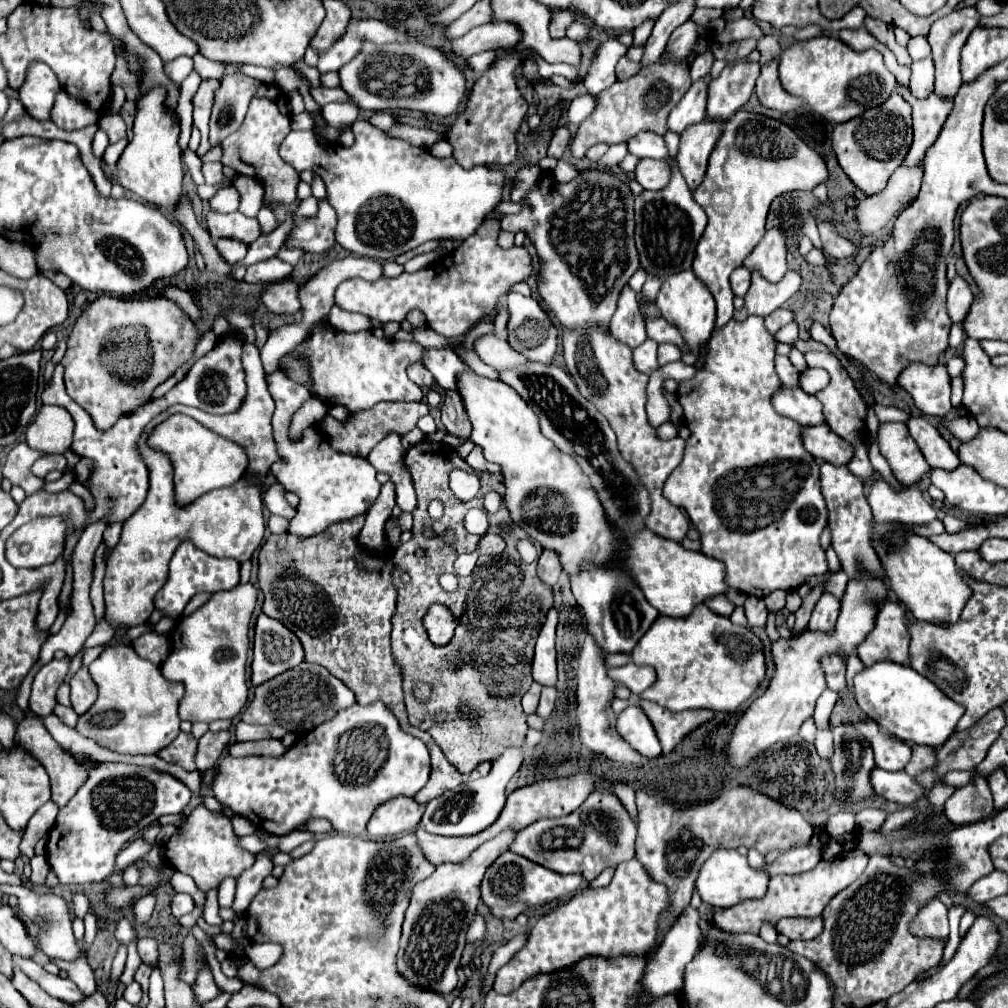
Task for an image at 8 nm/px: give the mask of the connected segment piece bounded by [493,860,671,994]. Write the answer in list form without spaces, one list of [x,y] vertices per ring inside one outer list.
[[[637,860],[619,864],[607,888],[585,888],[567,904],[545,914],[529,934],[527,946],[499,968],[493,990],[497,994],[511,994],[531,976],[569,970],[587,956],[645,956],[657,944],[659,918],[669,910],[669,904],[667,886],[655,882]]]

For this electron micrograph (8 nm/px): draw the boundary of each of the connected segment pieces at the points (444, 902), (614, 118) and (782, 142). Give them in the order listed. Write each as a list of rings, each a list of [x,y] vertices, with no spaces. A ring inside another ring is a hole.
[[[513,828],[503,830],[499,836],[485,842],[483,846],[479,846],[467,860],[457,862],[457,864],[439,864],[427,880],[423,880],[421,884],[415,884],[413,896],[411,896],[411,902],[409,902],[409,908],[405,914],[405,922],[403,922],[401,952],[397,954],[397,968],[401,968],[401,974],[407,980],[411,980],[413,984],[421,984],[423,988],[433,988],[435,992],[441,992],[441,994],[449,994],[455,990],[457,966],[459,966],[459,960],[461,960],[463,950],[465,950],[465,932],[467,932],[467,928],[477,912],[477,904],[481,900],[479,886],[481,886],[483,874],[485,874],[487,866],[491,866],[497,860],[497,856],[501,856],[503,852],[509,850],[517,832],[519,830],[513,830]]]
[[[685,62],[643,66],[635,76],[615,82],[597,96],[595,112],[585,122],[579,124],[579,130],[571,142],[573,158],[583,158],[587,150],[599,142],[605,144],[629,142],[643,130],[665,134],[667,116],[673,110],[673,106],[681,100],[681,96],[689,90],[689,84],[691,84],[689,66]]]
[[[739,110],[731,120],[723,126],[723,136],[717,142],[715,150],[711,152],[707,174],[699,188],[693,192],[697,204],[705,210],[709,224],[705,234],[701,236],[693,260],[693,272],[701,278],[717,302],[717,322],[715,328],[723,328],[733,318],[733,290],[729,286],[729,274],[743,264],[743,260],[751,254],[751,250],[759,244],[765,234],[765,218],[769,212],[769,204],[785,192],[791,190],[813,190],[815,186],[823,184],[829,178],[827,164],[819,152],[815,152],[807,142],[803,142],[787,124],[767,118],[763,114]]]

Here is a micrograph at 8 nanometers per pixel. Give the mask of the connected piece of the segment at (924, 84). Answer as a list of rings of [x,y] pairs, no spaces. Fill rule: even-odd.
[[[917,60],[911,64],[911,94],[915,98],[927,98],[933,92],[933,84],[935,84],[935,68],[933,68],[933,60]]]

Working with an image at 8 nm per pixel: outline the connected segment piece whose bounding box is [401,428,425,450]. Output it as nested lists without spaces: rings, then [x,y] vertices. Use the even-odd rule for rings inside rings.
[[[415,428],[415,430],[407,432],[405,436],[401,436],[401,444],[403,444],[403,448],[407,448],[407,450],[409,450],[411,446],[419,444],[423,438],[425,438],[425,434],[423,434],[419,428]]]

